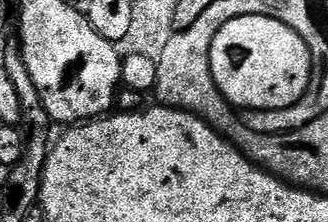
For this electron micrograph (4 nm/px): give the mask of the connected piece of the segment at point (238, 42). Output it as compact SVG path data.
M241 16L221 27L212 42L211 68L213 80L223 97L232 107L240 106L243 112L276 110L297 104L311 83L311 53L305 40L301 40L293 28L281 24L281 20L269 16Z

